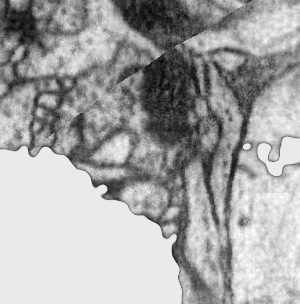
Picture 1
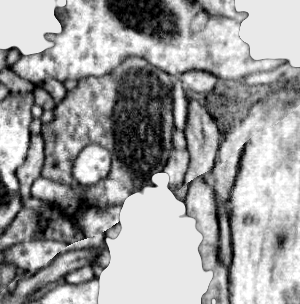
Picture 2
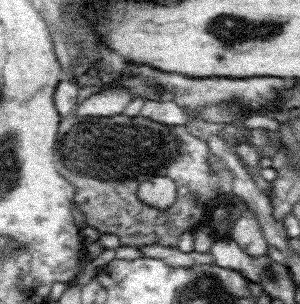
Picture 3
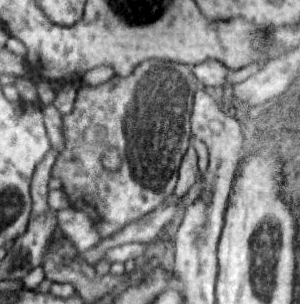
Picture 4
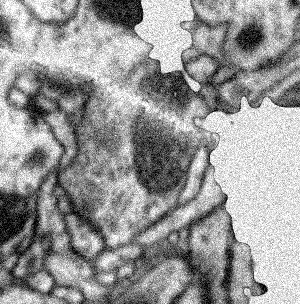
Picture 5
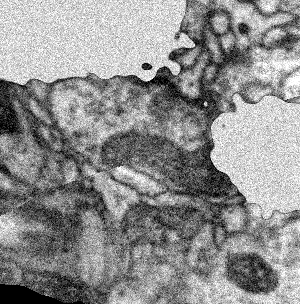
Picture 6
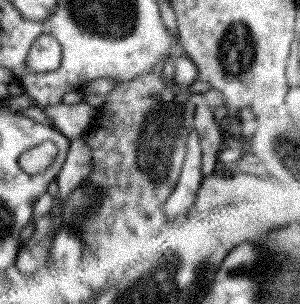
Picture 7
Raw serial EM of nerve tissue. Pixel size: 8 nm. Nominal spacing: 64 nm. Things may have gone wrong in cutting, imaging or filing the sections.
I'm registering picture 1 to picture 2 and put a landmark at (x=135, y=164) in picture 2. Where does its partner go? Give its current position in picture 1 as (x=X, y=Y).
(x=163, y=145)

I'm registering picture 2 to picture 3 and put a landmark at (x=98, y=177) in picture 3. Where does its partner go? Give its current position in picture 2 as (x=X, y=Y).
(x=115, y=107)

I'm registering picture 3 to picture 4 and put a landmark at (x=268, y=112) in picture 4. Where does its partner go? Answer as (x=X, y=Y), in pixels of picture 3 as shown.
(x=100, y=38)

